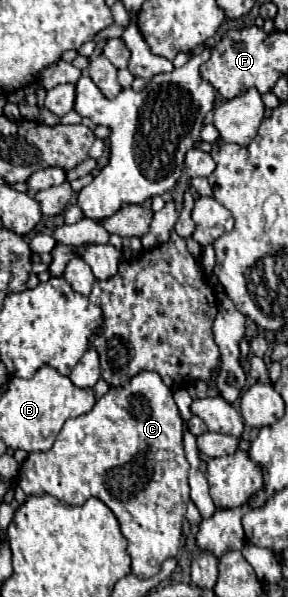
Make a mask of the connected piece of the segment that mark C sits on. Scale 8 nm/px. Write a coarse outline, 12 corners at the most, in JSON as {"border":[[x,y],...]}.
{"border":[[158,373],[112,387],[18,485],[98,497],[134,575],[180,551],[184,419]]}

